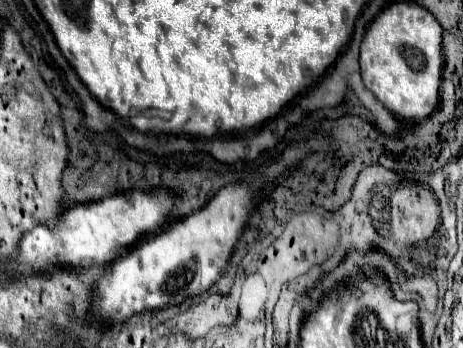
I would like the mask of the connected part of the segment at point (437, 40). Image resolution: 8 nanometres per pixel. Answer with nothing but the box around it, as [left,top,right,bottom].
[361,1,441,121]

